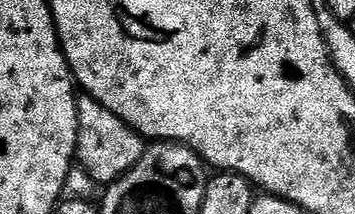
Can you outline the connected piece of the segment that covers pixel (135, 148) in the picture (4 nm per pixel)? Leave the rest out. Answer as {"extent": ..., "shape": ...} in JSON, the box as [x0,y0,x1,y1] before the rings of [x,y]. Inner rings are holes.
{"extent":[76,96,143,182],"shape":[[[81,96],[77,99],[77,152],[76,161],[97,182],[116,182],[122,173],[130,170],[141,158],[143,139],[119,116],[103,108],[94,98]]]}

